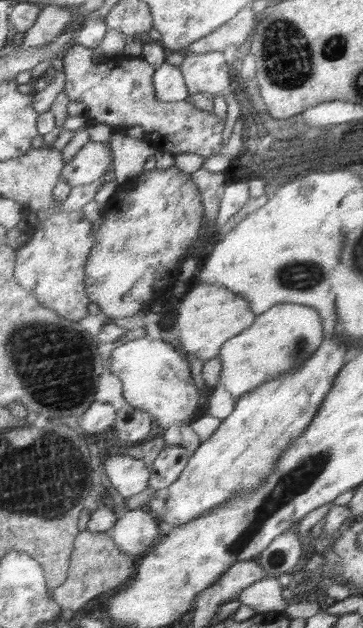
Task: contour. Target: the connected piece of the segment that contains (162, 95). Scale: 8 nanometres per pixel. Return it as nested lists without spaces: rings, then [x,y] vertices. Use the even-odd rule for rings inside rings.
[[[164,63],[155,74],[157,95],[164,102],[178,102],[186,100],[191,95],[181,66]]]

